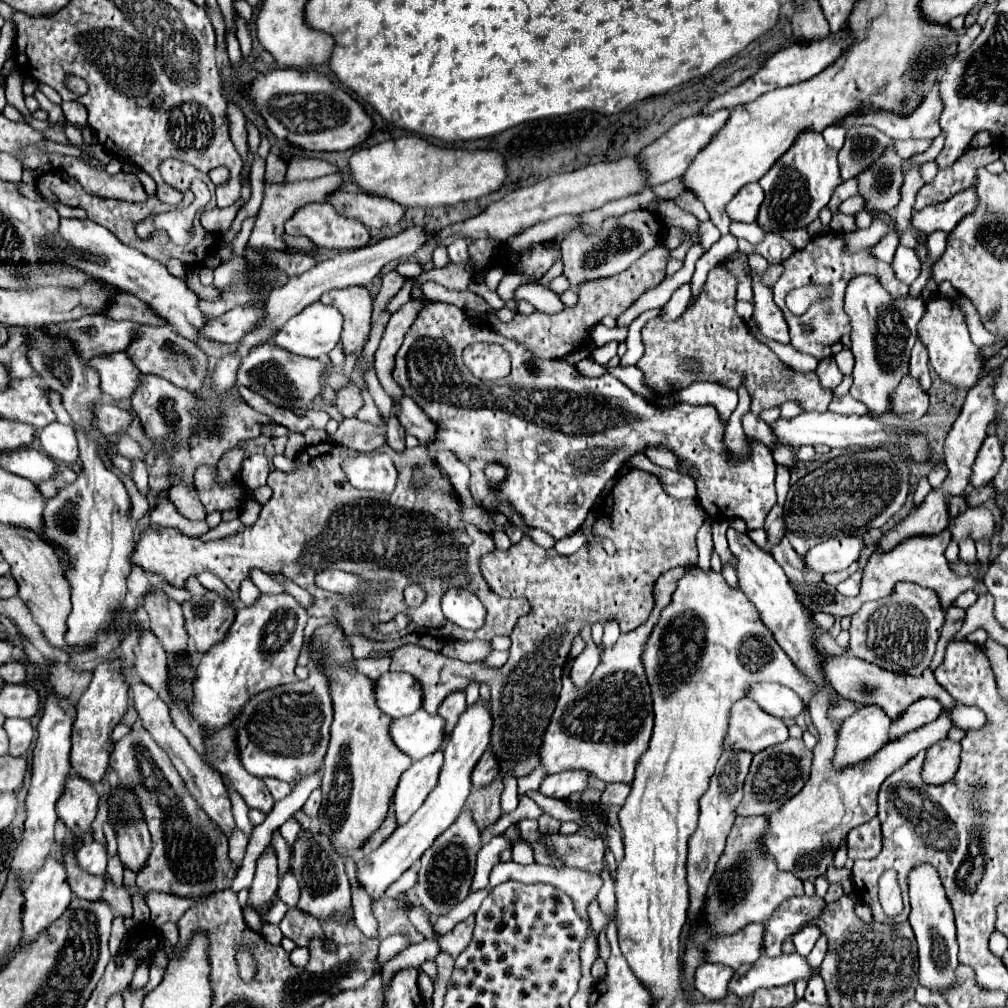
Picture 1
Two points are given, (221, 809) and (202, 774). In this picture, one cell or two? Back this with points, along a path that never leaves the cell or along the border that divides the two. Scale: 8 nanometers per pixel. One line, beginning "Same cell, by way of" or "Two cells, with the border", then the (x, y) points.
Same cell, by way of (209, 802)

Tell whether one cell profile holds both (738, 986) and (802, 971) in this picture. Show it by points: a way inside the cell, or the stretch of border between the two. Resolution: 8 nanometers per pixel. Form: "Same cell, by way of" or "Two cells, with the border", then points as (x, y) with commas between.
Same cell, by way of (769, 979)

